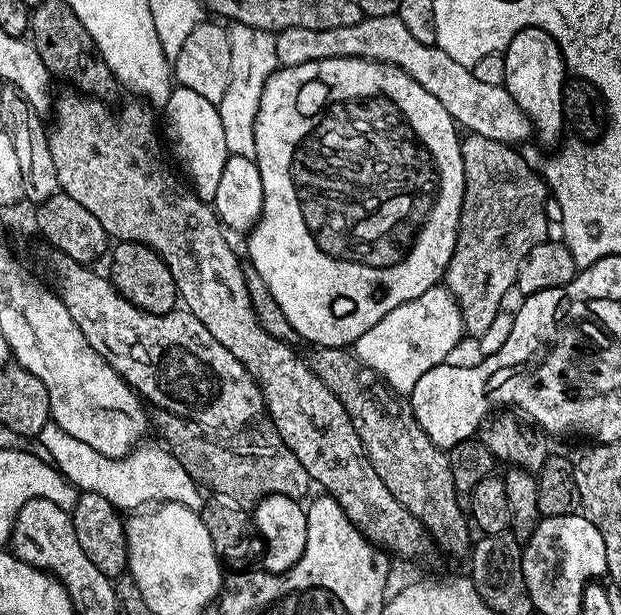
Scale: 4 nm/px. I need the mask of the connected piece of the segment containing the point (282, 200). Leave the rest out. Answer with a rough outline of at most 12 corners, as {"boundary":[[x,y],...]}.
{"boundary":[[376,60],[277,67],[247,263],[347,349],[437,287],[462,136]]}

